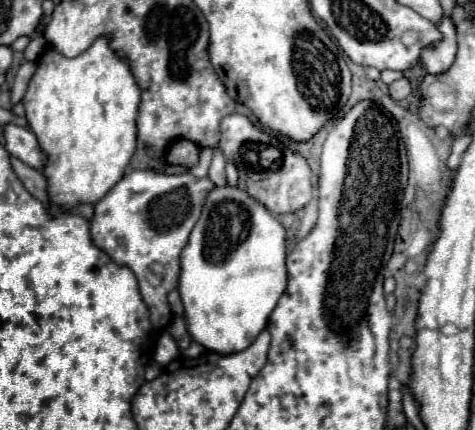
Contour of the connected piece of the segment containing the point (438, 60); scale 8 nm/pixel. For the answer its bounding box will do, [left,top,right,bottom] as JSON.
[422,18,458,74]

